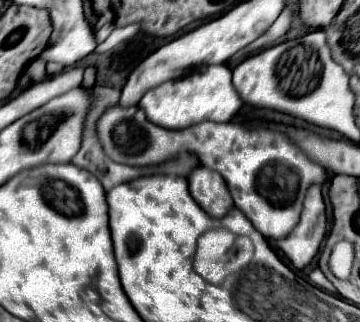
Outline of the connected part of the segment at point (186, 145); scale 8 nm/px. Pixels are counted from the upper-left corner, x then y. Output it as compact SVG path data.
M114 104L98 118L96 132L98 132L98 140L100 140L106 156L112 158L114 162L128 164L128 166L160 164L182 152L194 152L204 166L222 174L236 208L240 208L248 216L248 220L254 224L254 228L268 240L286 238L296 228L296 222L300 220L300 210L302 210L306 188L310 184L324 184L330 178L330 174L322 166L318 166L316 162L308 162L304 152L298 146L294 146L284 134L272 132L268 128L248 128L238 122L226 122L226 124L200 122L186 130L166 130L166 128L160 128L160 126L148 122L140 106L124 108L120 104Z

